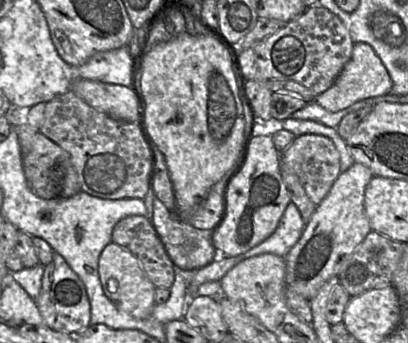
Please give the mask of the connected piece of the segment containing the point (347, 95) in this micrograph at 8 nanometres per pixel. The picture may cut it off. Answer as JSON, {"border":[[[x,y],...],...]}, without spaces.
{"border":[[[354,43],[350,60],[345,64],[333,85],[317,95],[314,102],[329,112],[338,112],[354,103],[390,93],[392,81],[381,59],[368,44]]]}

